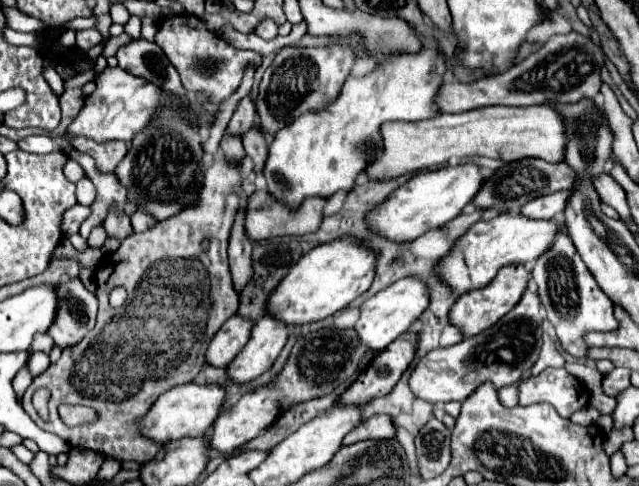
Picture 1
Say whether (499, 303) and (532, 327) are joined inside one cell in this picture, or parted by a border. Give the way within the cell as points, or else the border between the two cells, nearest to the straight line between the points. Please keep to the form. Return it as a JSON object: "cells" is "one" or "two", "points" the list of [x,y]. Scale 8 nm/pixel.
{"cells":"two","points":[[464,338],[474,337],[474,335],[479,335],[482,331],[493,327],[502,317],[505,317],[516,307],[526,289],[531,286]]}

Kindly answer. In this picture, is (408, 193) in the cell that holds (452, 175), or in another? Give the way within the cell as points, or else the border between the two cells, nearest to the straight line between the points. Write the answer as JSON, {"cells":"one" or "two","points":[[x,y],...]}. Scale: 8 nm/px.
{"cells":"one","points":[[410,196]]}

